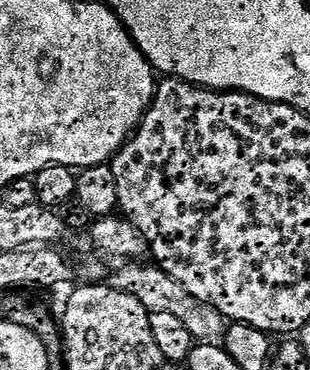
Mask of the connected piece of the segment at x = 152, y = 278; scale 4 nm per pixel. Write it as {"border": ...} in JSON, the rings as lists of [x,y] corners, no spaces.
{"border":[[[144,263],[121,264],[117,268],[120,270],[116,273],[116,281],[114,280],[115,288],[121,289],[123,293],[134,295],[134,299],[138,299],[138,303],[142,303],[142,307],[146,307],[149,314],[161,313],[176,316],[197,342],[216,343],[223,338],[226,332],[226,319],[217,309],[194,299],[194,295],[190,295],[190,291],[186,291],[186,287],[182,287],[182,283],[170,279],[170,275],[166,275],[166,271],[162,271],[159,265],[140,264]]]}

